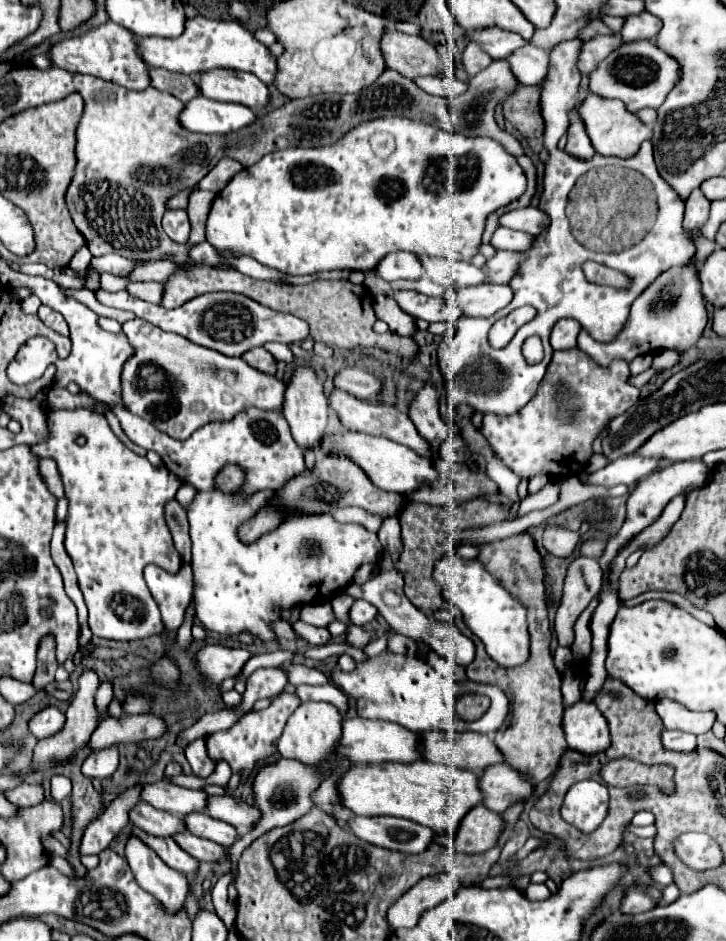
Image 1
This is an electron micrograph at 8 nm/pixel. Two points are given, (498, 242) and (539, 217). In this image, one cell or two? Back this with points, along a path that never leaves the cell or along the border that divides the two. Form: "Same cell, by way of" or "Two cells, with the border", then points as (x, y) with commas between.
Two cells, with the border (500, 227), (511, 228), (512, 230), (519, 230), (520, 232), (527, 232), (528, 234), (531, 234), (535, 237)

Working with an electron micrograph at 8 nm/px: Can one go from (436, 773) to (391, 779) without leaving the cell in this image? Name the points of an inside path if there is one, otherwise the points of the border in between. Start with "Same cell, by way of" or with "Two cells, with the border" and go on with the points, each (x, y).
Same cell, by way of (427, 790)

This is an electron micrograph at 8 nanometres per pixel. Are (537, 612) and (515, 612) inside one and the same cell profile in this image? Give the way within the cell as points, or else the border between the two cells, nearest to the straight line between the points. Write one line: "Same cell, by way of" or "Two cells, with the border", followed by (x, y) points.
Two cells, with the border (484, 568), (496, 580), (499, 580), (500, 584), (513, 597), (516, 597), (527, 610), (527, 623), (530, 635), (529, 658), (519, 666), (509, 667)

